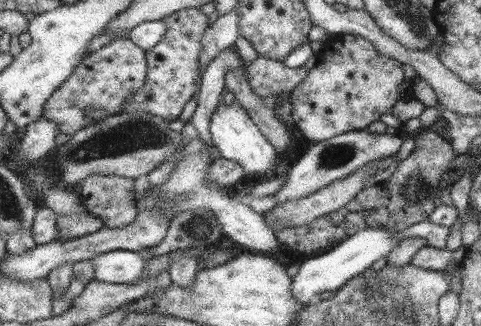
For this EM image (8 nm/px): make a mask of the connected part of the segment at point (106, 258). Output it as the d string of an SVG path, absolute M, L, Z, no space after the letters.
M107 251L90 259L95 267L93 279L115 284L136 283L145 273L147 260L139 252Z

